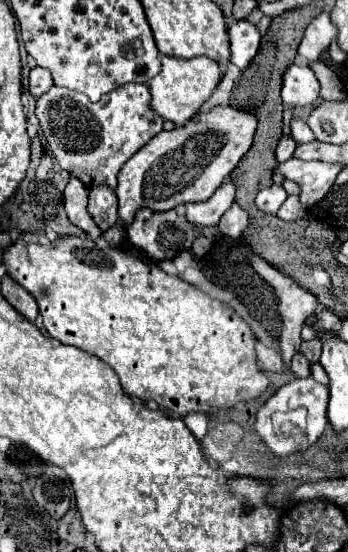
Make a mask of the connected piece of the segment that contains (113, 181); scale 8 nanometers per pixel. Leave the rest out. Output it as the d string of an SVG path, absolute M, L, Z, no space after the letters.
M125 84L109 94L105 94L99 102L91 102L85 94L53 86L49 92L37 98L35 116L41 124L43 136L53 150L59 166L73 176L77 176L85 186L101 186L107 184L111 188L117 186L117 174L121 166L137 152L141 150L153 136L157 136L163 130L163 118L157 116L149 108L149 88L145 84Z

